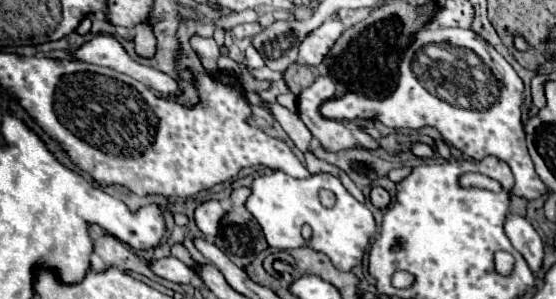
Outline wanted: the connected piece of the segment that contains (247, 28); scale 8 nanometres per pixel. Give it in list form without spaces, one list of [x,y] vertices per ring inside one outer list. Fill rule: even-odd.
[[[243,23],[237,29],[233,29],[233,35],[237,39],[243,39],[243,37],[255,37],[259,31],[261,31],[261,27],[257,23]]]

